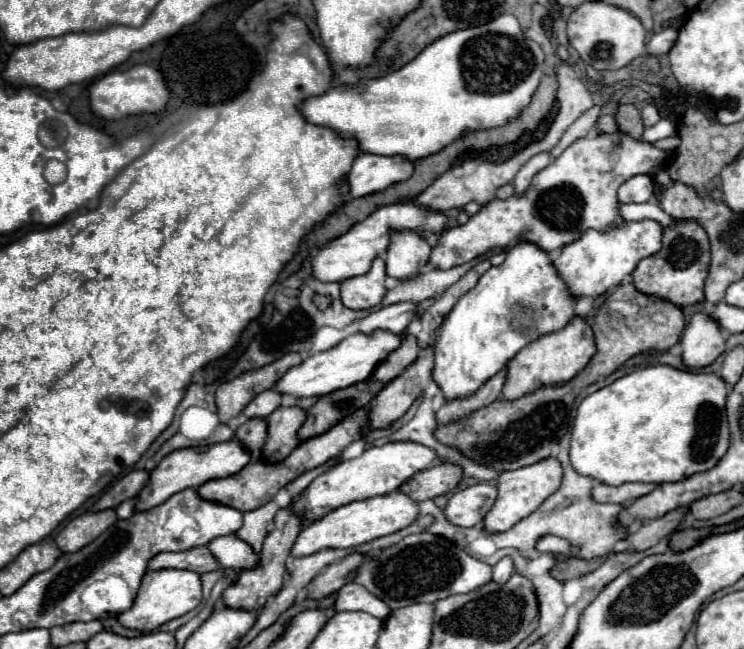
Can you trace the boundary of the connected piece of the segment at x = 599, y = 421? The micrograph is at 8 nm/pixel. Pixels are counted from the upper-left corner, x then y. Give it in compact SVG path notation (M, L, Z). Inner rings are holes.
M666 364L634 370L582 400L572 428L570 462L578 474L592 476L610 486L626 482L678 482L696 472L710 470L728 450L724 388L728 394L728 384L720 376L700 370L678 370Z

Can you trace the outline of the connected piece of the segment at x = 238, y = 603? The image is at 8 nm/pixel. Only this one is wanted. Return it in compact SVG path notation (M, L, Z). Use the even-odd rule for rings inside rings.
M282 508L282 510L278 510L274 522L276 522L276 528L274 528L272 534L266 536L264 546L262 546L260 556L258 556L258 564L254 568L250 568L250 570L242 570L240 576L238 576L238 580L230 588L224 590L222 600L224 600L224 604L228 608L260 610L266 604L266 600L270 596L274 596L284 586L284 574L286 574L284 562L286 562L286 558L288 558L288 554L290 554L290 550L292 550L292 546L296 542L296 536L300 532L302 520L298 516L294 516L290 512L290 508Z

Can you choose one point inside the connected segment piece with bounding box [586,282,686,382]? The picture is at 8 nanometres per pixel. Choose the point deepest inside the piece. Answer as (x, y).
(629, 322)

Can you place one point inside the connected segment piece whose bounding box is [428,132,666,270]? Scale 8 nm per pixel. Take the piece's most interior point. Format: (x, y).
(577, 191)

